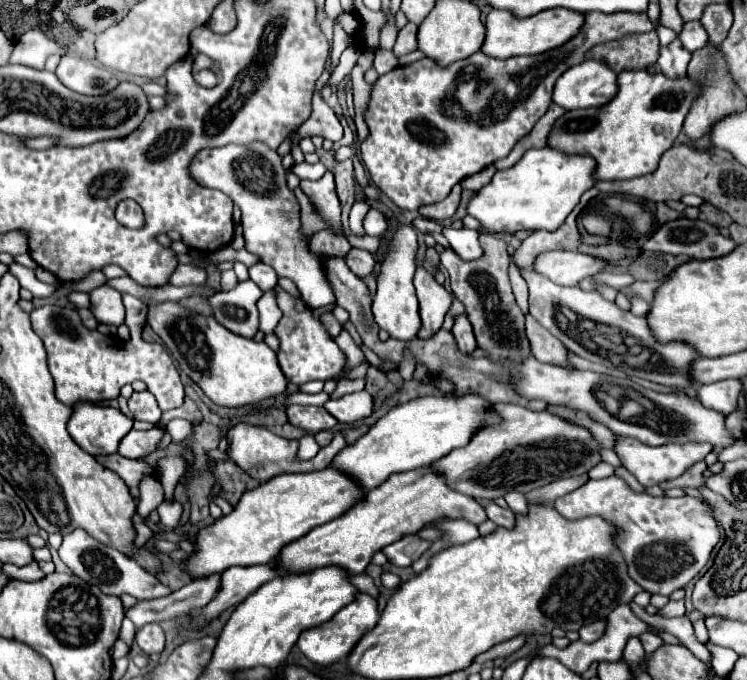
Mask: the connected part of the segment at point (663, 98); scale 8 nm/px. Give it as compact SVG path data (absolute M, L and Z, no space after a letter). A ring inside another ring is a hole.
M621 71L615 99L597 109L567 111L561 119L557 119L547 145L565 153L585 151L593 155L597 161L597 181L633 179L653 173L661 155L673 147L677 135L681 133L685 115L699 95L697 85L699 83L689 75L669 79L661 71Z

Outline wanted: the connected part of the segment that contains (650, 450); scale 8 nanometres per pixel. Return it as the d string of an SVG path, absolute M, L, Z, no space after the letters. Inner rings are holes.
M619 437L615 451L617 451L619 459L623 461L623 467L627 471L631 471L643 487L649 487L649 485L659 485L661 481L679 477L685 469L689 469L693 463L701 461L707 453L711 453L713 447L705 447L705 443L685 443L685 445L673 443L673 445L665 445L665 447L649 447L645 443L639 443L637 439Z

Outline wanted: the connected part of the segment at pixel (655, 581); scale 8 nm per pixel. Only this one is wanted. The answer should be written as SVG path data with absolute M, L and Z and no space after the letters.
M615 475L599 481L591 479L577 491L555 499L553 505L569 519L589 515L609 519L619 531L617 547L627 561L631 579L645 591L667 597L677 589L685 589L687 583L699 575L721 537L721 527L713 517L711 505L701 499L689 495L671 499L665 495L653 497L645 491L637 493Z

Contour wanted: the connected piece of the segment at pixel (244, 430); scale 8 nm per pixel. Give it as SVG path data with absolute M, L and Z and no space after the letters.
M235 423L229 431L227 431L227 441L229 441L229 457L243 469L247 471L249 475L253 475L255 479L259 481L267 481L269 477L273 475L279 475L279 473L285 473L285 471L319 471L319 469L325 469L329 467L329 463L333 461L333 457L345 449L349 443L345 441L345 437L337 431L335 433L335 439L323 447L317 457L309 459L309 461L299 461L297 459L297 441L287 441L283 437L277 437L273 435L269 429L265 427L259 427L259 425L251 425L251 423Z

